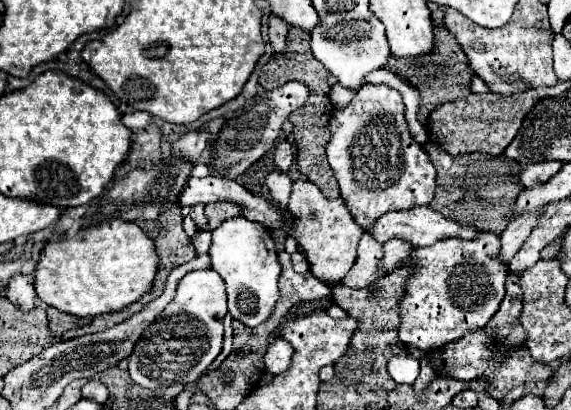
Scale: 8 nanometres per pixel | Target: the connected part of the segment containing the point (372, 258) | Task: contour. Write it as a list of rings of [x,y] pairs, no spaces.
[[[364,232],[358,244],[358,258],[340,284],[350,286],[350,288],[370,286],[378,276],[384,274],[384,270],[380,268],[382,256],[384,256],[382,244],[378,244],[368,232]]]

